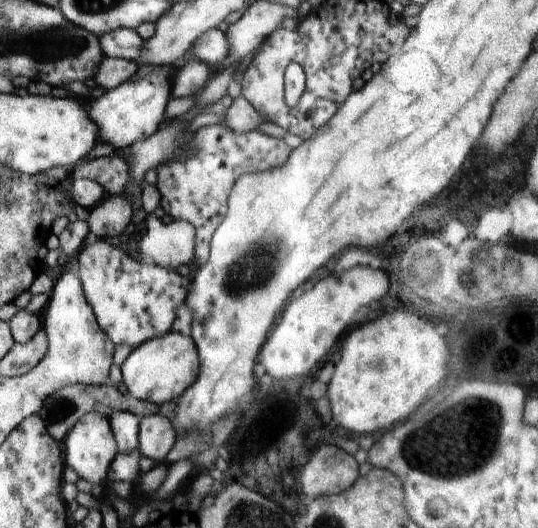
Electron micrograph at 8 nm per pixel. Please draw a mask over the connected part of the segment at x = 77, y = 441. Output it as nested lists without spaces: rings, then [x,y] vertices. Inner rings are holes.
[[[96,412],[84,414],[82,419],[72,426],[62,442],[66,448],[66,465],[74,469],[79,479],[84,479],[92,485],[106,483],[106,472],[118,454],[108,417]]]

